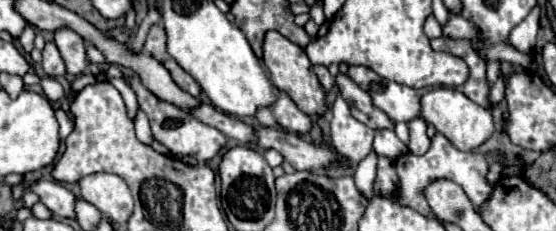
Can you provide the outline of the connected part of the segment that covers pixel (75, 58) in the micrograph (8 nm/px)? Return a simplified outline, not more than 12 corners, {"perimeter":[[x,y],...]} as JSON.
{"perimeter":[[63,26],[55,44],[67,72],[77,76],[87,66],[85,40]]}

